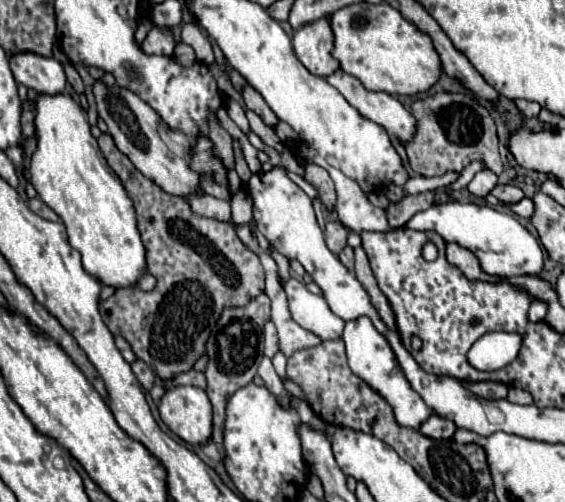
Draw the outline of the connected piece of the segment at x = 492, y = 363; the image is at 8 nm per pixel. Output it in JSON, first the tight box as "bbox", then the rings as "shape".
{"bbox":[468,332,522,372],"shape":[[[490,332],[474,342],[468,350],[468,362],[482,372],[492,372],[508,366],[520,350],[522,338],[518,334]]]}

